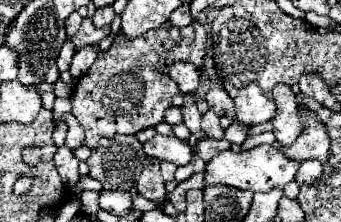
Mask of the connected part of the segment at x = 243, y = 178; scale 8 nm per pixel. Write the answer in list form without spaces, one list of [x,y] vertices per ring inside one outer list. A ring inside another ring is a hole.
[[[262,144],[252,150],[224,150],[216,154],[204,170],[204,186],[212,184],[226,184],[238,190],[250,190],[250,192],[268,192],[270,188],[284,188],[288,182],[294,180],[298,172],[298,162],[290,162],[290,158],[284,158],[276,146]]]

